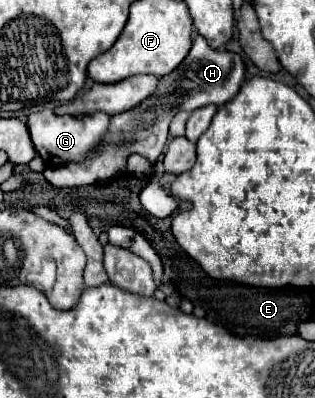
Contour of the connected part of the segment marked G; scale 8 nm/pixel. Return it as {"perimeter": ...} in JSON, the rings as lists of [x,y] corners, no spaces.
{"perimeter":[[[51,108],[41,112],[29,114],[27,120],[29,134],[37,154],[43,158],[45,166],[61,166],[69,162],[83,162],[95,150],[109,130],[109,116],[107,114],[91,114],[87,118],[71,118],[71,116],[57,116]]]}

